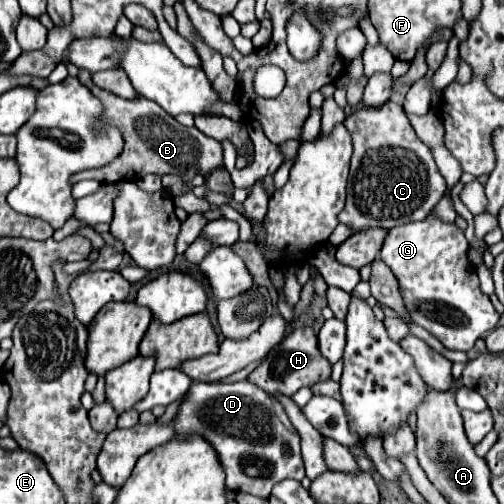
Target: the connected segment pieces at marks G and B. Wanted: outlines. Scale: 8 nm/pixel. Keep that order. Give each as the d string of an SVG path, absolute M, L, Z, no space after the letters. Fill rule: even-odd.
M435 214L421 222L391 228L381 250L381 260L399 280L403 300L415 324L433 334L447 350L469 352L473 344L491 332L499 322L499 312L489 296L481 292L475 266L467 256L469 242L455 222L447 224Z
M79 70L79 80L103 102L105 106L105 118L109 124L115 124L123 138L125 138L125 148L123 152L107 166L97 168L97 170L83 170L77 172L75 176L69 178L71 184L79 182L79 180L87 180L93 178L101 184L111 184L111 182L125 182L125 180L139 180L147 174L179 174L185 178L187 186L191 182L191 178L195 174L211 174L215 168L219 168L223 164L223 146L221 142L205 136L203 132L199 132L195 126L187 128L181 126L175 118L167 116L167 112L163 112L163 108L159 108L159 104L155 104L153 100L147 100L143 96L139 96L137 100L123 100L107 90L101 90L93 84L91 80L91 72L87 70Z

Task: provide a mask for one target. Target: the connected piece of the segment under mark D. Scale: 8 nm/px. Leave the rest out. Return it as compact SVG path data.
M247 378L235 384L193 382L175 416L175 430L177 436L199 434L213 444L227 474L227 488L233 492L247 492L259 498L269 498L271 488L277 482L285 478L305 478L299 434L287 420L283 406Z

